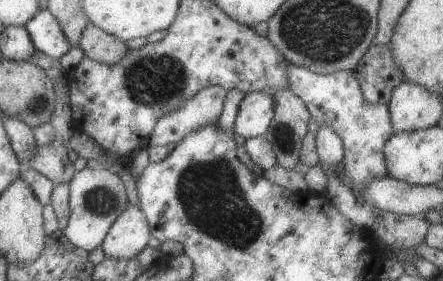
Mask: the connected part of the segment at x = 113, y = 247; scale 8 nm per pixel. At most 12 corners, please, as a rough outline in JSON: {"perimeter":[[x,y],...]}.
{"perimeter":[[129,204],[101,248],[107,257],[132,259],[148,246],[150,225]]}

